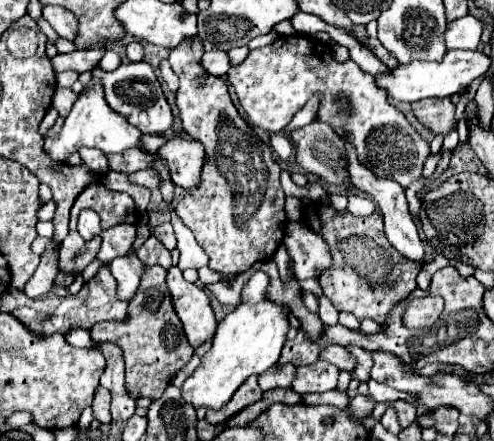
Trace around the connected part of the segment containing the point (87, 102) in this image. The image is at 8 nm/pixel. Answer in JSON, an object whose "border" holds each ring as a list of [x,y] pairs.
{"border":[[[95,87],[95,89],[85,89],[79,95],[71,113],[65,117],[65,123],[63,123],[59,135],[45,139],[43,149],[53,163],[67,163],[69,155],[77,153],[81,147],[97,147],[103,153],[121,153],[125,149],[135,147],[135,149],[141,149],[143,153],[149,153],[143,147],[141,137],[143,137],[143,133],[139,133],[139,129],[127,125],[127,121],[123,121],[123,117],[119,117],[119,113],[111,113],[111,107],[103,101],[103,89]]]}

